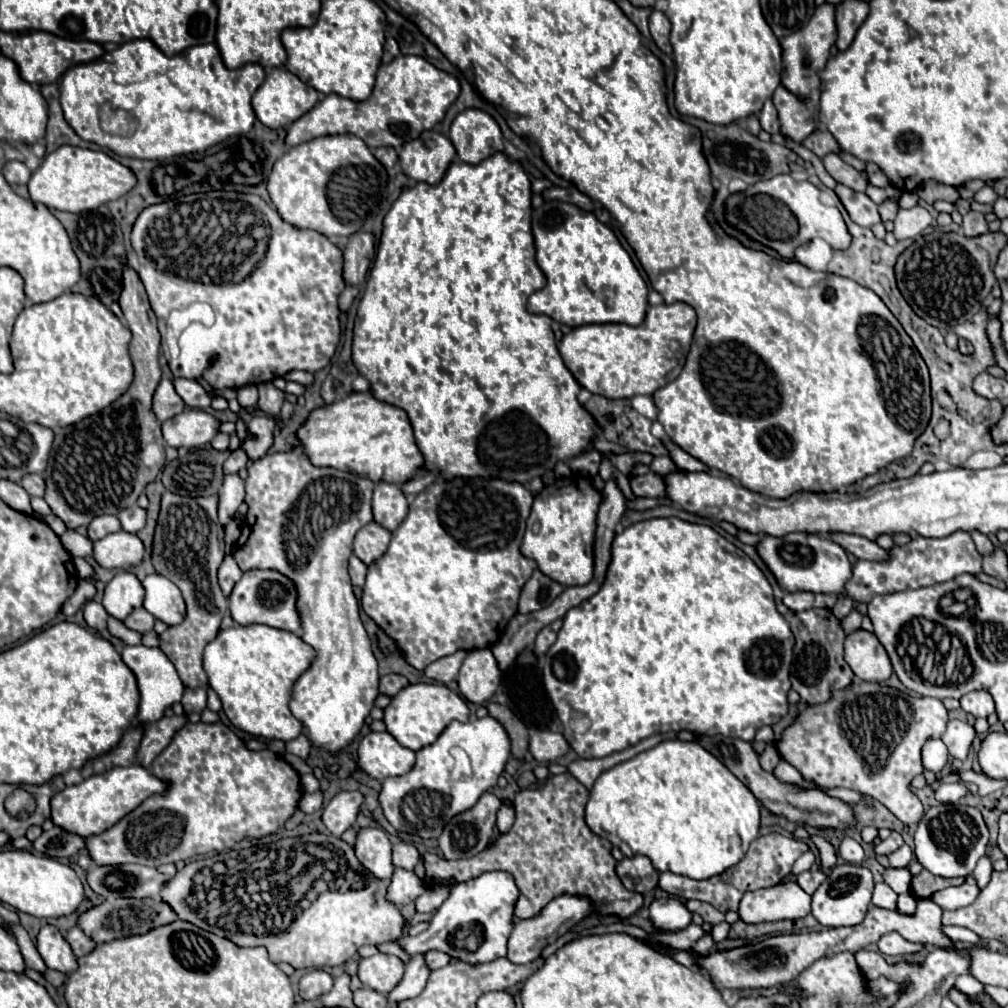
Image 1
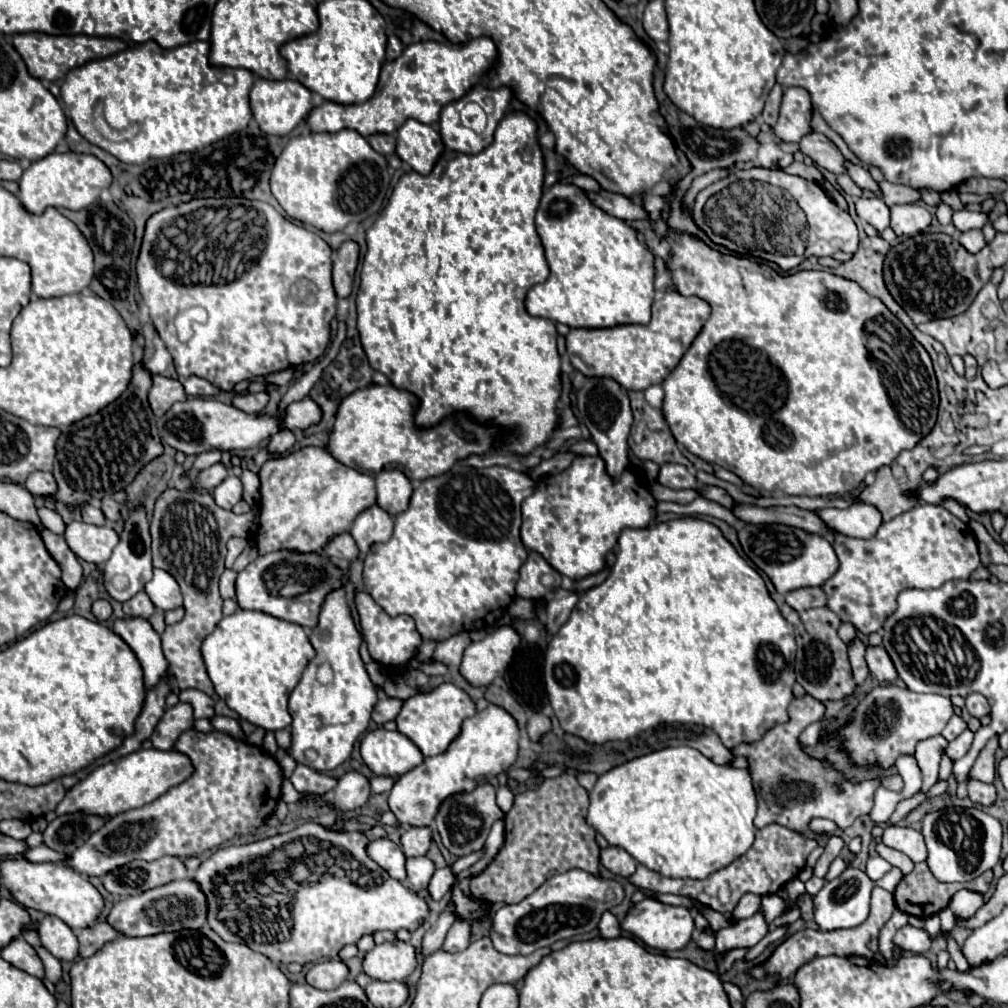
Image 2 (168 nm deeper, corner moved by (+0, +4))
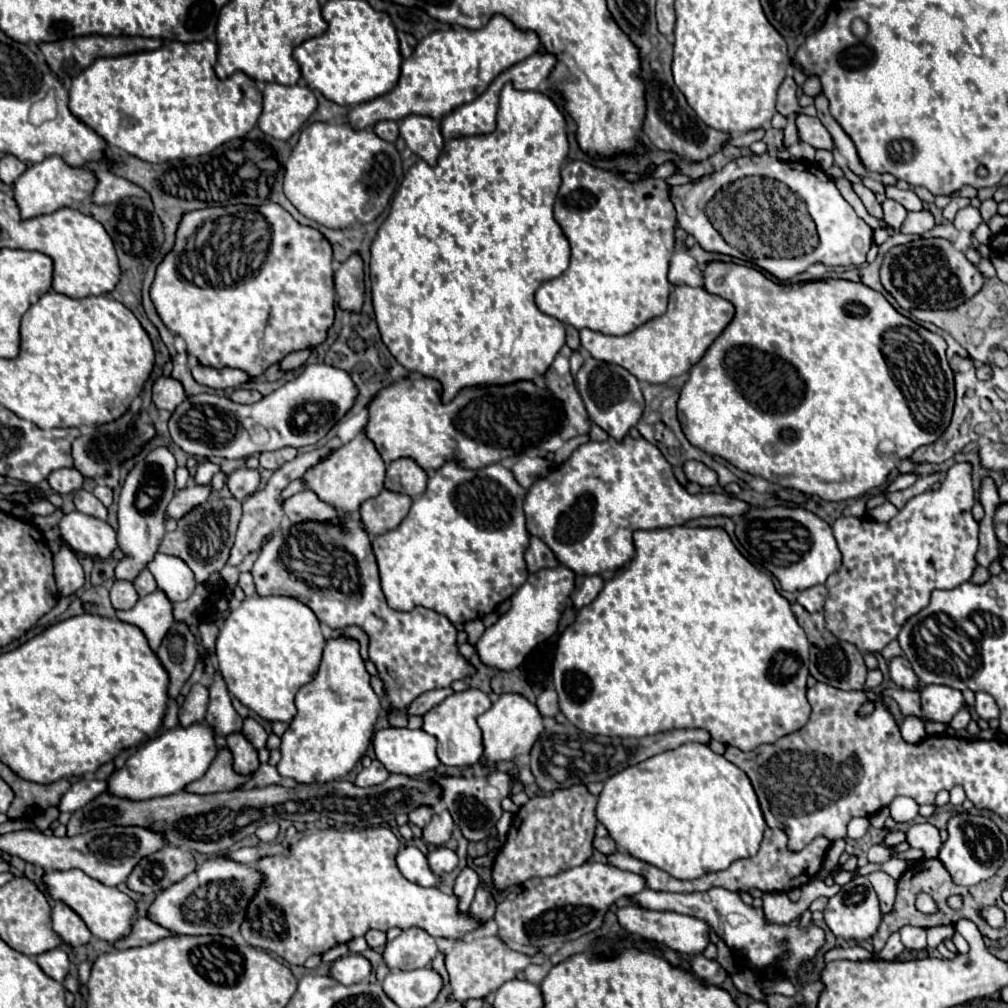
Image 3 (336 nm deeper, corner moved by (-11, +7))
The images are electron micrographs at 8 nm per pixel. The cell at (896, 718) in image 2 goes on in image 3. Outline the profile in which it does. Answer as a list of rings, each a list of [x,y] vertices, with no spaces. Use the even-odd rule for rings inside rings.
[[[931,685],[921,691],[921,721],[949,725],[963,705],[961,691],[945,685]]]

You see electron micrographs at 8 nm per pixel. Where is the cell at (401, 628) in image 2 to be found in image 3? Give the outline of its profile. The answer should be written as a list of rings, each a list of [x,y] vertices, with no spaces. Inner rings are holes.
[[[343,515],[349,531],[343,535],[339,529],[323,523],[301,523],[293,525],[289,531],[277,531],[271,535],[271,539],[261,547],[259,559],[255,561],[251,575],[255,581],[257,595],[269,597],[269,595],[283,595],[283,597],[293,597],[301,603],[305,603],[321,623],[329,625],[331,629],[339,627],[349,627],[349,625],[359,625],[367,631],[369,635],[369,659],[377,665],[379,677],[383,679],[387,687],[387,701],[393,707],[393,713],[389,715],[389,723],[393,727],[405,727],[407,725],[407,705],[421,693],[439,689],[439,687],[449,687],[451,681],[463,679],[469,673],[473,673],[473,667],[459,655],[455,647],[455,637],[457,631],[453,623],[439,615],[437,611],[425,609],[425,607],[415,607],[409,613],[393,611],[385,595],[381,591],[379,583],[379,573],[377,573],[377,563],[375,555],[371,551],[371,541],[365,529],[353,521],[349,515]]]

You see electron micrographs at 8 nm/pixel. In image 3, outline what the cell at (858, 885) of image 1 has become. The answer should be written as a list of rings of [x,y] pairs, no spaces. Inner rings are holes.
[[[853,877],[849,883],[845,883],[839,893],[835,893],[827,907],[823,909],[825,923],[833,931],[835,937],[843,937],[847,941],[861,941],[871,935],[875,935],[879,923],[881,923],[881,911],[879,911],[879,899],[873,891],[873,885],[867,877]]]

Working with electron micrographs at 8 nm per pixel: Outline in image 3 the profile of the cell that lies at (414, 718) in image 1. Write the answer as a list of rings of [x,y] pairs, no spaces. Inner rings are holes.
[[[467,689],[453,693],[423,715],[423,731],[437,737],[437,757],[445,765],[475,765],[481,759],[481,729],[477,727],[477,717],[491,707],[489,697],[479,689]]]

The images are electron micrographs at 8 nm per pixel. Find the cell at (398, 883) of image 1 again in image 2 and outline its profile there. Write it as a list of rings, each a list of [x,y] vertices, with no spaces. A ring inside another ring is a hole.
[[[418,856],[418,858],[410,858],[406,862],[406,870],[408,870],[408,882],[416,888],[422,890],[428,886],[432,874],[434,874],[434,862],[426,856]]]

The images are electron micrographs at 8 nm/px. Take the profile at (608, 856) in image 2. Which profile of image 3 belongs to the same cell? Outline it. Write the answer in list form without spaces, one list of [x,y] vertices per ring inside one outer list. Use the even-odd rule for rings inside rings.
[[[595,837],[595,839],[593,839],[593,847],[595,847],[597,851],[601,851],[603,855],[613,855],[613,853],[617,851],[617,843],[615,843],[611,837],[605,837],[605,839]]]

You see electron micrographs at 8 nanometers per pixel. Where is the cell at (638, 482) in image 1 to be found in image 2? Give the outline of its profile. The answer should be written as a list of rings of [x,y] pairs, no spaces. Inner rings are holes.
[[[664,464],[658,474],[658,482],[662,486],[680,490],[680,488],[696,488],[698,480],[696,476],[682,464]]]

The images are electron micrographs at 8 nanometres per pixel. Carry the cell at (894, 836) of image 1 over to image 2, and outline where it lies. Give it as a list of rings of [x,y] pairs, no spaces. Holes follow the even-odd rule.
[[[886,826],[882,842],[894,850],[904,852],[912,862],[920,863],[926,860],[926,844],[922,832],[908,826]]]

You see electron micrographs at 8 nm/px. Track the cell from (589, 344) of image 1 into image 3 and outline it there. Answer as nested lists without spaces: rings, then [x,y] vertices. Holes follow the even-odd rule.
[[[677,285],[671,291],[669,307],[661,317],[651,319],[645,325],[621,337],[603,335],[591,329],[581,329],[579,331],[581,347],[591,357],[625,367],[639,381],[657,385],[669,381],[671,377],[679,377],[687,373],[691,365],[695,365],[703,357],[703,353],[717,339],[717,335],[727,327],[733,315],[735,315],[735,307],[727,299],[707,293],[703,287]]]

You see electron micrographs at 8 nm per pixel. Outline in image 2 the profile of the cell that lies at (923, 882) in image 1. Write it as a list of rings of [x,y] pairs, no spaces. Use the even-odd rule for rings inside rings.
[[[920,862],[896,886],[894,902],[896,902],[896,908],[900,908],[906,914],[912,914],[918,918],[928,918],[928,916],[944,910],[950,904],[954,892],[964,890],[964,888],[974,890],[978,894],[986,894],[986,874],[982,874],[974,882],[940,884],[932,876],[926,862]]]

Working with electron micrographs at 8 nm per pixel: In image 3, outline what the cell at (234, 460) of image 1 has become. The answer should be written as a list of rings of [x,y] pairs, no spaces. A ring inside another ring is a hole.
[[[199,483],[177,491],[167,507],[167,517],[173,517],[173,519],[183,517],[187,511],[207,501],[209,495],[211,495],[211,485],[199,485]]]

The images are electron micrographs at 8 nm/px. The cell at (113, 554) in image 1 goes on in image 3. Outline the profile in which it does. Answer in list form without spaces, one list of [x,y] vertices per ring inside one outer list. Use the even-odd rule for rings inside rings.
[[[67,513],[59,521],[61,535],[73,551],[85,553],[89,557],[111,557],[119,547],[115,529],[101,519],[93,519],[85,513]]]

